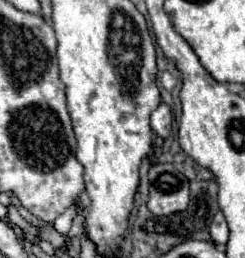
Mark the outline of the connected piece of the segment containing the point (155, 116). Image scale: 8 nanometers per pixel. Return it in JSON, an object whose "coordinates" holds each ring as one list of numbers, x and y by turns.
{"coordinates":[[160,103,158,109,152,113,150,125,152,125,156,135,160,135,160,137,168,137,170,135,170,129,172,129,172,111,170,111,170,107,166,103]]}

